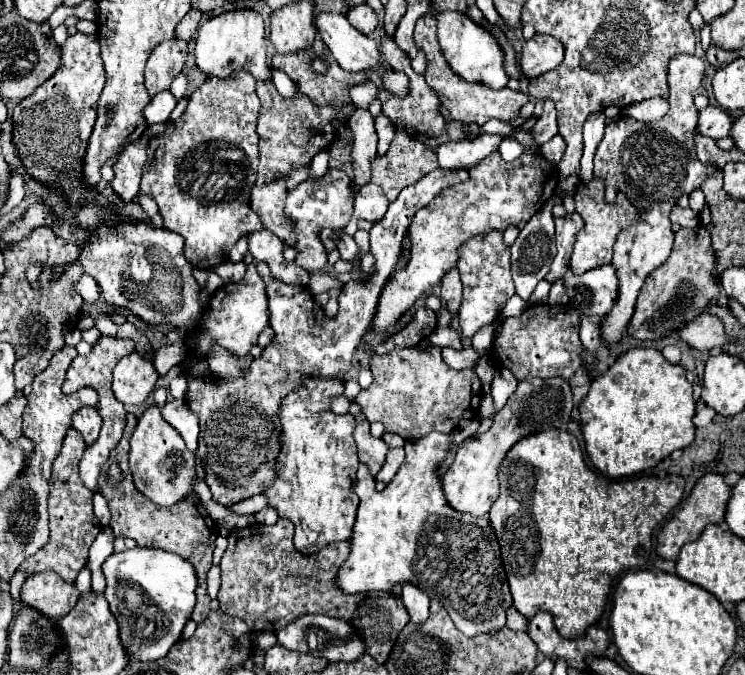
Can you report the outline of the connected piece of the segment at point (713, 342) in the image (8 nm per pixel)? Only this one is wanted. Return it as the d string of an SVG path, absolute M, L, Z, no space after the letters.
M700 313L690 323L678 327L676 333L682 337L682 341L686 341L690 347L698 351L710 351L728 345L722 321L718 321L718 317L710 313Z

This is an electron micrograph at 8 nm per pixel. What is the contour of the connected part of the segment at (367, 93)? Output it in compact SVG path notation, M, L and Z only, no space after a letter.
M364 81L364 83L358 83L358 85L352 85L350 87L350 99L356 107L360 109L368 109L370 101L378 95L378 89L374 87L372 81Z

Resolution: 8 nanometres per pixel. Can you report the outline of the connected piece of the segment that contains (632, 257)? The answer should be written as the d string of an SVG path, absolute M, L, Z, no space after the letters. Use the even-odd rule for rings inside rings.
M678 55L670 61L668 69L668 87L670 87L670 111L652 123L640 123L628 115L620 117L606 125L606 135L594 155L594 171L606 183L616 183L622 187L626 197L634 201L634 207L640 213L640 219L622 229L614 243L614 267L620 281L620 297L612 307L608 317L600 327L600 337L604 343L618 343L622 331L626 329L632 313L638 291L650 271L670 257L674 243L672 223L668 219L672 207L682 195L690 195L702 185L702 181L712 173L708 165L702 165L696 159L696 125L698 109L692 101L692 91L700 87L704 79L704 61L694 55Z

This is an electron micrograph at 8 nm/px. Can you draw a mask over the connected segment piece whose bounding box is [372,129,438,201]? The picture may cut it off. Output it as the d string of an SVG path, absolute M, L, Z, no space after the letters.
M396 129L396 137L390 143L388 153L382 155L382 157L376 157L372 161L372 183L380 185L382 191L384 191L384 195L390 201L394 201L404 187L412 185L414 181L418 181L420 177L424 177L426 173L430 173L436 167L438 167L438 161L436 161L436 153L432 149L428 149L422 141L410 137L406 131Z

